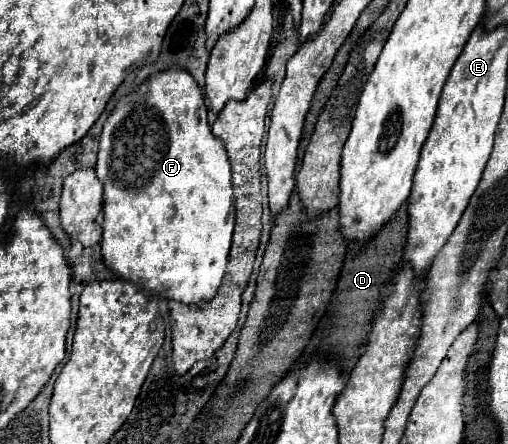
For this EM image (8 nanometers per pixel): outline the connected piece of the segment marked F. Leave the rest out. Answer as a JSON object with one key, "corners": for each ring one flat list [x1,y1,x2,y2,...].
{"corners":[[166,70,162,74,150,76,136,92,124,96,118,100,116,108,112,110,110,118,104,124,102,138,100,138,100,150,98,150,98,162,96,162,96,176,104,184,104,202,102,202,102,260,108,270,118,274,124,280,130,280,132,284,150,290,166,300,176,300,182,304,206,304,210,302,222,282,222,276,226,272,232,232,234,232,234,190,230,182,230,164,224,150,224,142,218,140,210,132,210,124,206,118,206,104,202,90,194,82,194,78,184,70]]}

